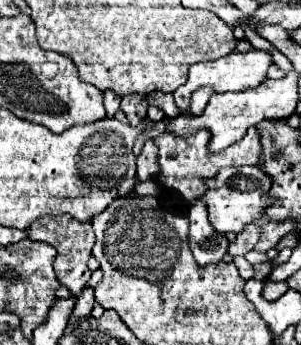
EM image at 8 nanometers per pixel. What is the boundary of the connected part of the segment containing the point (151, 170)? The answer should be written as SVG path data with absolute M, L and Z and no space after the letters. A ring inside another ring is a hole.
M147 139L143 145L143 151L137 157L137 178L139 181L153 179L159 173L158 147L153 139Z

